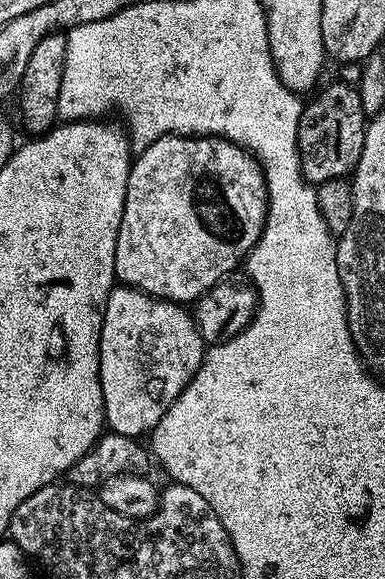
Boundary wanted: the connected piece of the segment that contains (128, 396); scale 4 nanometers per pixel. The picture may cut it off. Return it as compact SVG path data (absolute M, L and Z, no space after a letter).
M131 286L113 287L100 335L105 425L123 436L147 437L194 378L205 351L193 313L185 305L147 296Z

